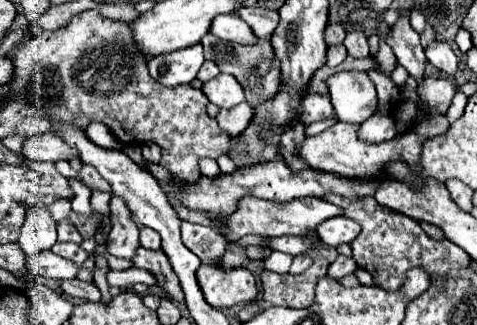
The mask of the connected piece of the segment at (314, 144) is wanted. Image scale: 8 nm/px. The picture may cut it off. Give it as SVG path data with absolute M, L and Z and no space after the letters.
M422 115L418 117L416 123L416 133L414 131L405 132L400 137L386 141L378 147L366 147L366 143L358 143L358 125L350 125L350 123L336 123L330 129L322 131L320 135L306 135L306 139L298 145L296 149L296 157L300 157L310 169L320 169L320 171L328 171L328 173L338 173L342 177L364 177L364 179L374 179L380 177L384 171L384 165L390 159L406 159L406 163L410 163L412 167L418 167L418 155L422 149L422 143L428 137L436 137L440 133L444 133L450 125L446 123L444 115Z

